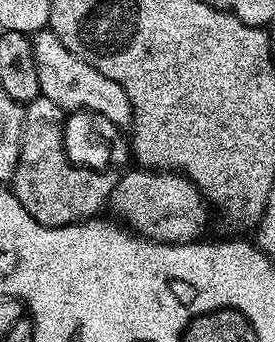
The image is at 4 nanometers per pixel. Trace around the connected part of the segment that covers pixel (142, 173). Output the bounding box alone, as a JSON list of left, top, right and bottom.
[109,167,209,245]

